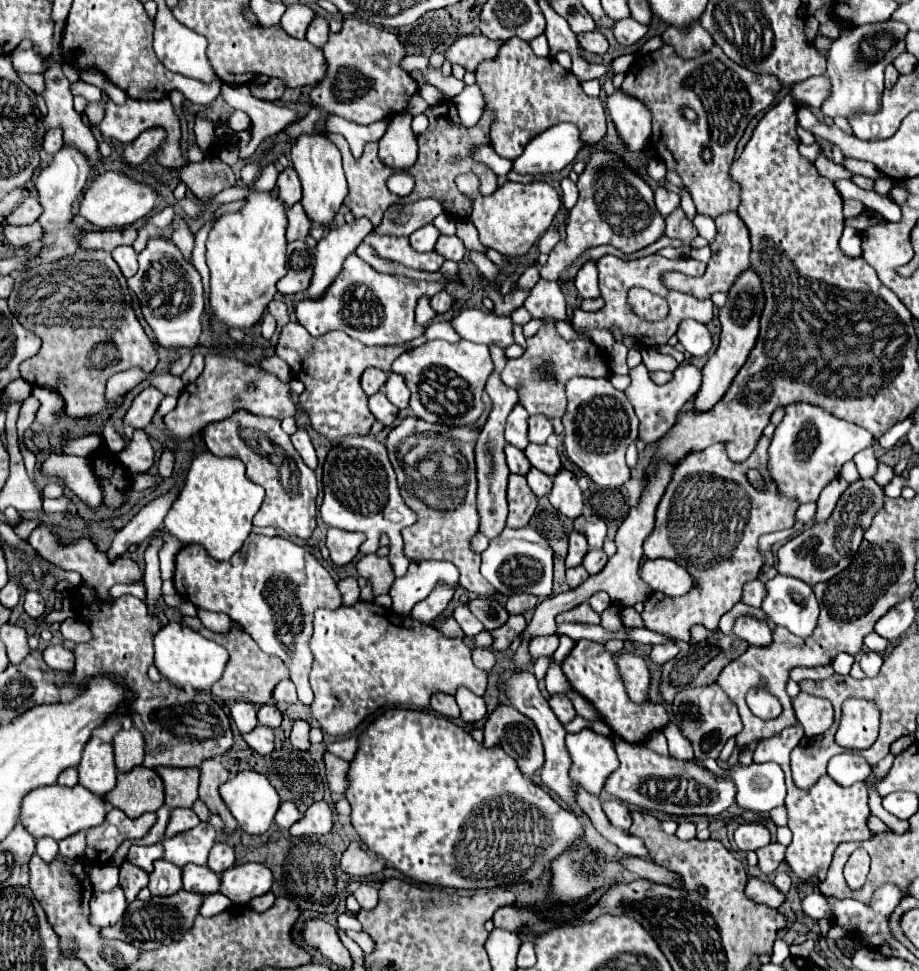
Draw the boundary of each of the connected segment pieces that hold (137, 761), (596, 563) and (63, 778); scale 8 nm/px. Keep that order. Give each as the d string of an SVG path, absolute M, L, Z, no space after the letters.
M137 728L119 730L113 738L113 748L115 748L115 764L121 772L129 772L135 766L143 764L145 742Z
M589 550L583 558L583 566L589 574L597 574L607 564L607 554L603 550Z
M65 768L61 774L59 774L59 780L57 784L61 786L75 786L77 784L77 768Z

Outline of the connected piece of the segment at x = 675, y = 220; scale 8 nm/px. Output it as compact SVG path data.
M677 208L677 212L671 212L671 216L665 218L665 222L667 222L665 236L669 236L669 238L677 238L683 244L691 244L691 240L697 236L697 230L685 218L685 212L681 208Z

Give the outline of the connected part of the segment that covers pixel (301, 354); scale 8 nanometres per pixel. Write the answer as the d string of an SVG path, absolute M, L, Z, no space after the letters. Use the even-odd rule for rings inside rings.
M289 322L283 326L275 350L289 364L291 372L295 372L293 376L305 384L299 396L299 408L309 416L313 430L327 440L335 440L349 434L367 436L371 432L375 418L367 408L367 394L361 390L359 378L369 367L390 372L393 360L405 352L405 344L369 348L339 330L313 338L299 322Z

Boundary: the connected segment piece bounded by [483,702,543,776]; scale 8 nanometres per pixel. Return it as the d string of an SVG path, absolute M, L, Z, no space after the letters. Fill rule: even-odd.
M499 702L489 714L483 728L485 746L499 744L509 756L513 756L525 776L531 776L543 764L541 736L527 716L517 712L511 704Z

